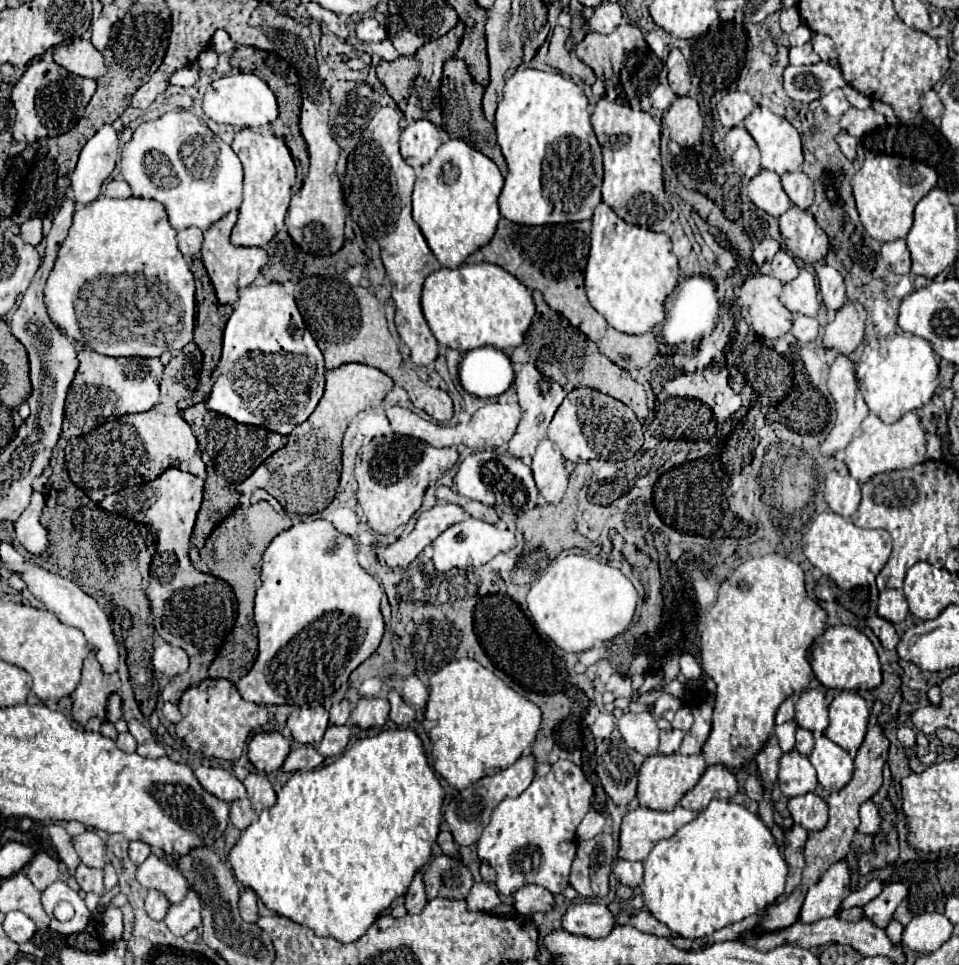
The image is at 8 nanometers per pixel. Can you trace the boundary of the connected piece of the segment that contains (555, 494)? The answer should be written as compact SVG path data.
M542 440L538 444L534 462L532 462L532 472L534 472L536 486L540 494L544 496L544 500L550 504L560 502L566 492L568 474L564 470L560 448L552 440Z

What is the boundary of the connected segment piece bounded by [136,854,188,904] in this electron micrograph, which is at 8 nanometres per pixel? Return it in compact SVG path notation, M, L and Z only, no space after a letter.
M150 854L138 866L136 878L144 888L160 890L162 894L166 894L166 898L172 904L182 902L182 898L186 896L186 890L188 890L188 884L184 880L184 876L176 868L172 868L170 864L166 864L164 860L160 860L154 854Z

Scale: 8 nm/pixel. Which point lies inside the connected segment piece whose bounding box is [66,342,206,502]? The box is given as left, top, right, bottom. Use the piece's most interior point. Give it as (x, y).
(127, 451)

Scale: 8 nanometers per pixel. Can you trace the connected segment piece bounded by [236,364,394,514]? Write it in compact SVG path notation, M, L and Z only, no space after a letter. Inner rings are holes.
M344 364L340 368L326 370L326 390L312 416L298 428L294 428L288 434L288 444L266 458L266 462L262 462L248 480L238 484L236 490L240 494L253 494L254 490L262 488L272 494L286 512L292 514L322 512L336 496L342 470L340 446L348 422L358 412L380 406L392 386L394 382L390 380L390 376L366 364ZM294 482L302 482L302 486L296 486L294 490Z

